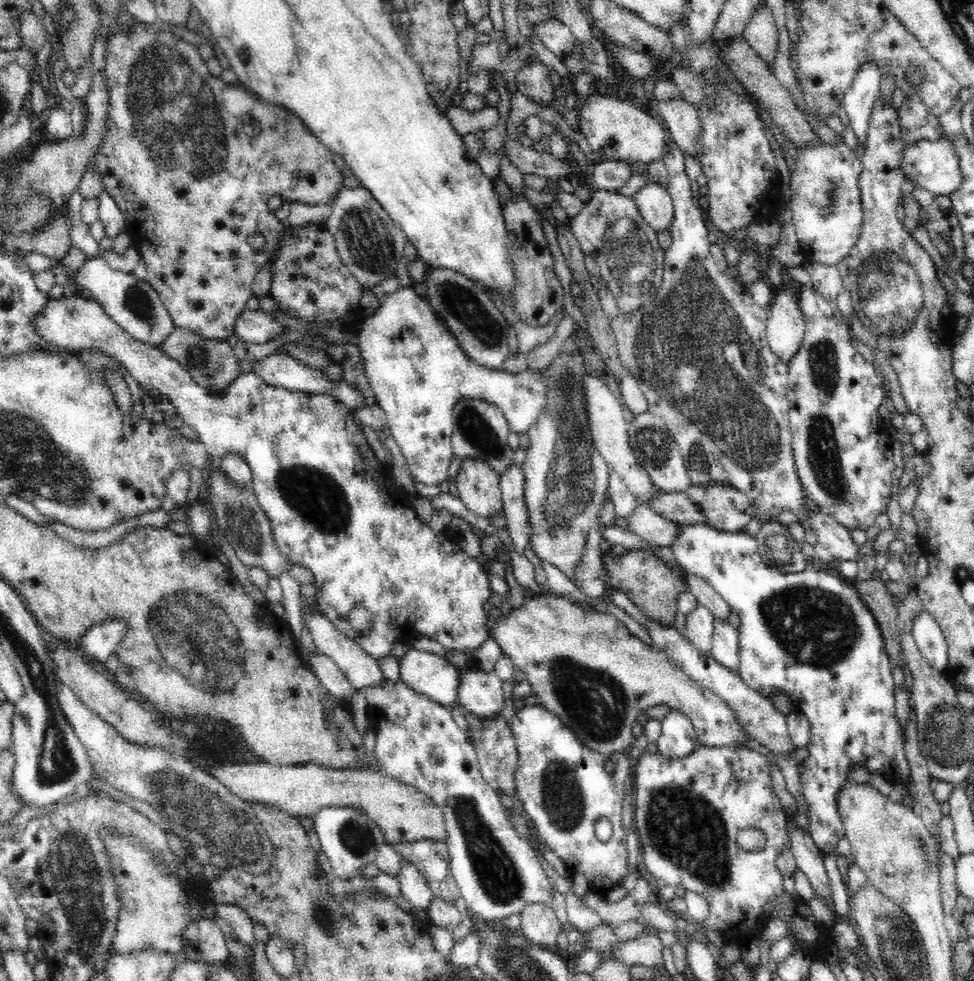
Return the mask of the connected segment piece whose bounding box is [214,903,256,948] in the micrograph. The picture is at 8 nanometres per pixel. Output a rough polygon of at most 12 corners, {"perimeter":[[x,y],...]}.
{"perimeter":[[215,903],[215,919],[225,920],[232,935],[252,948],[255,922],[242,907]]}

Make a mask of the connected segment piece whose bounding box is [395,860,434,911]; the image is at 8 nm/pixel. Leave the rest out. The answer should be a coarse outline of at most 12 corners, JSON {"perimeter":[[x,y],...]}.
{"perimeter":[[400,860],[404,898],[427,911],[434,895],[420,871]]}

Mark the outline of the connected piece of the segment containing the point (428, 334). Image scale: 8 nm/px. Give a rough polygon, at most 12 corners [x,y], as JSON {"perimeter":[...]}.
{"perimeter":[[380,299],[358,342],[413,479],[438,486],[460,400],[518,435],[540,371],[476,364],[430,300]]}

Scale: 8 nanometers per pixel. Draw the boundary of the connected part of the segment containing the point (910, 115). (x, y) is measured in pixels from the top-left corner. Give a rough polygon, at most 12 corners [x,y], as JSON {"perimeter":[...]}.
{"perimeter":[[918,93],[899,108],[905,147],[944,138]]}

